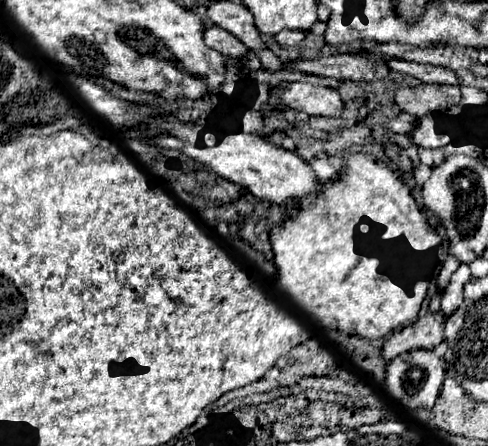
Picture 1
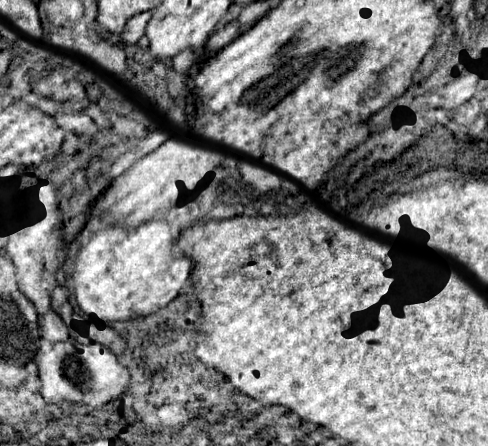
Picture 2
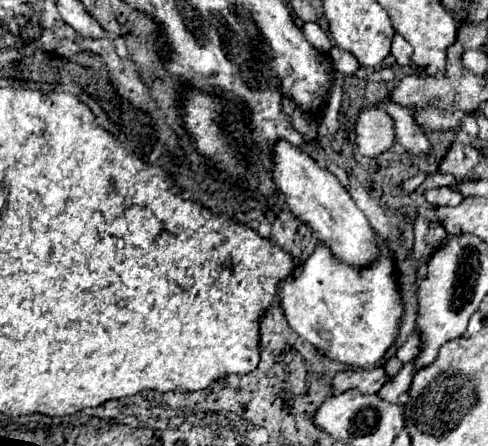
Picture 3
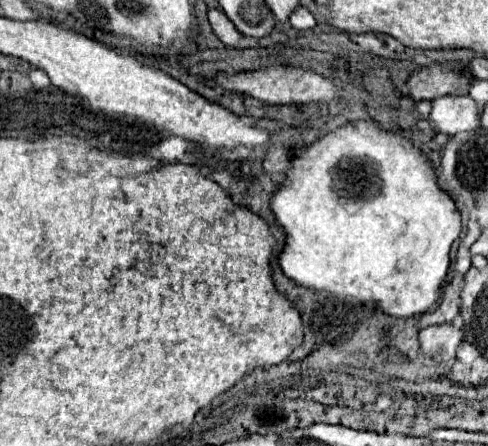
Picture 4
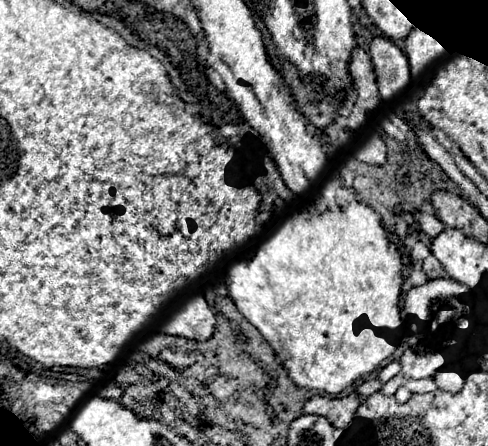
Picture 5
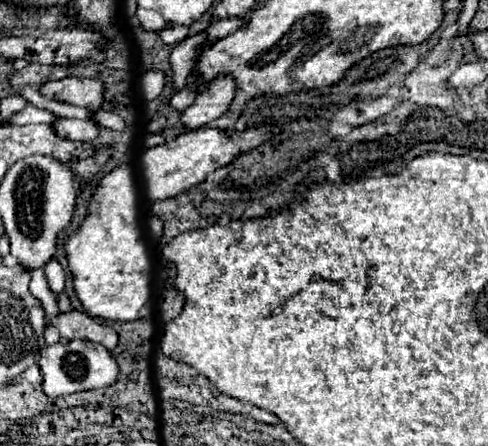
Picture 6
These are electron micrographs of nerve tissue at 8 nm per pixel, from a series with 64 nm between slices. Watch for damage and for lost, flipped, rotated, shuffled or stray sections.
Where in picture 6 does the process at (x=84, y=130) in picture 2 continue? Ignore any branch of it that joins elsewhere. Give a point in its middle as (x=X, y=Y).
(x=83, y=130)

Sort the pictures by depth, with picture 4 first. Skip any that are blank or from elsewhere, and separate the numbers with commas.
4, 5, 1, 6, 3, 2

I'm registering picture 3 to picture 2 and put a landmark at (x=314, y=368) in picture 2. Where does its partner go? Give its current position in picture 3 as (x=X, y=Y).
(x=134, y=349)

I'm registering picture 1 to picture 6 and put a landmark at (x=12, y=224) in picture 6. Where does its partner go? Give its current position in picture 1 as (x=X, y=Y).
(x=483, y=230)

